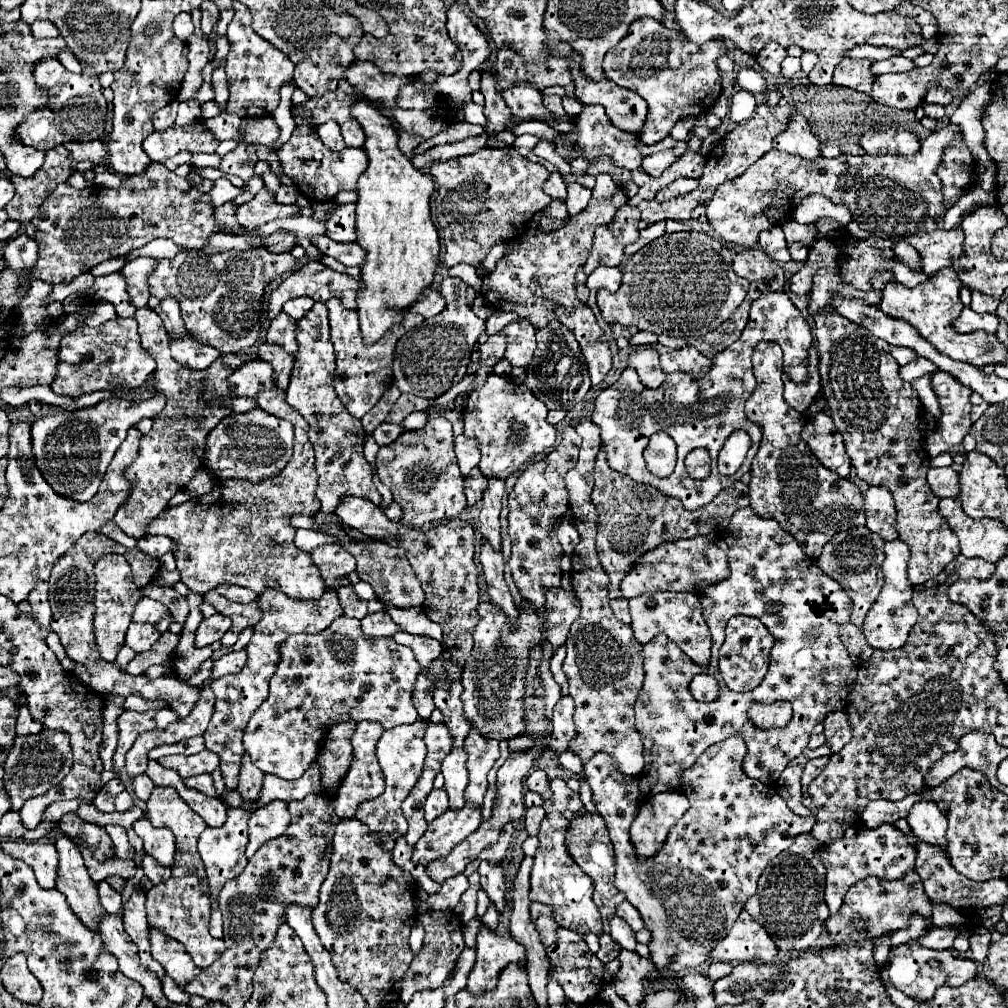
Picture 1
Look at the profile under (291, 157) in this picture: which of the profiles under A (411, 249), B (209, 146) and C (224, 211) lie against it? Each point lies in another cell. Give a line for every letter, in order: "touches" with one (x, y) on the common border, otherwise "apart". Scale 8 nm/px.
A: touches (366, 168)
B: apart
C: apart

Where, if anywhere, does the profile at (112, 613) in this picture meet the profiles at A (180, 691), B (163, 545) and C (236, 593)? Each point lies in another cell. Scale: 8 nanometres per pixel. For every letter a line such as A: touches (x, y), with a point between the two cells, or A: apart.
A: touches (93, 603)
B: apart
C: apart

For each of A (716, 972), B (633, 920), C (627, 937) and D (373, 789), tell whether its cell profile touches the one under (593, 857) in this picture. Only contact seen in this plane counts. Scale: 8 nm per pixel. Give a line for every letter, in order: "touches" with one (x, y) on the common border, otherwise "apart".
A: apart
B: touches (617, 905)
C: touches (609, 923)
D: apart

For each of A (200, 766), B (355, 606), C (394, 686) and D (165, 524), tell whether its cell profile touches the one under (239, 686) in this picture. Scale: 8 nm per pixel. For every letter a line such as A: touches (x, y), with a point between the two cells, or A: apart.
A: touches (216, 755)
B: touches (339, 601)
C: touches (274, 674)
D: touches (291, 597)

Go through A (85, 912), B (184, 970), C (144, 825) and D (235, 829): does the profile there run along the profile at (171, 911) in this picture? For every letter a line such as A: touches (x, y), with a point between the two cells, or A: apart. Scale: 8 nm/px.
A: apart
B: touches (180, 943)
C: touches (165, 828)
D: touches (208, 887)

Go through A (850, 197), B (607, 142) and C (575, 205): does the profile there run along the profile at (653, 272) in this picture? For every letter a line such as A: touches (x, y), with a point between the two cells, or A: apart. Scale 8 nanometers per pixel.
A: touches (727, 244)
B: apart
C: apart

